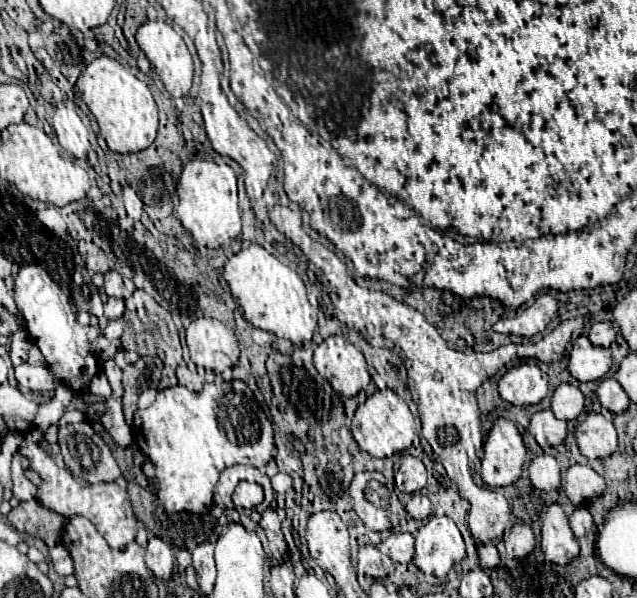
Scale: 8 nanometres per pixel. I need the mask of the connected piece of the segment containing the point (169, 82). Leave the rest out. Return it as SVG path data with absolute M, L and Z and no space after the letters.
M146 21L144 25L140 25L140 29L136 33L136 41L138 41L140 49L146 53L148 61L152 63L154 71L158 73L158 77L162 79L166 91L172 97L184 97L190 91L190 87L192 87L194 67L192 67L192 55L190 55L186 43L172 29L172 25L162 23L162 21Z

